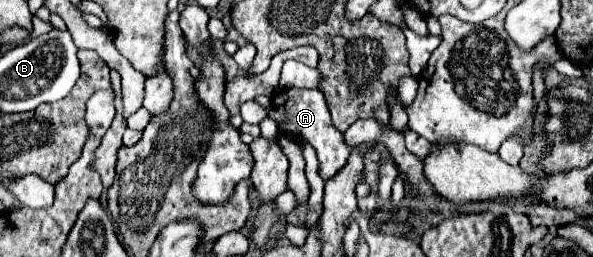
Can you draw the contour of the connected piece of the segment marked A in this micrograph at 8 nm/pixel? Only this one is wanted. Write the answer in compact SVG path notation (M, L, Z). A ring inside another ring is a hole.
M317 89L293 91L293 101L287 101L285 99L285 93L281 91L281 95L273 97L273 103L267 109L267 113L269 113L271 119L275 119L275 123L279 125L279 129L283 133L291 135L293 139L299 139L299 141L309 143L317 151L319 175L325 181L329 181L331 177L335 177L345 167L351 149L343 143L343 133L333 127L331 115L329 115L329 109L327 109L327 103L323 99L323 93L319 93Z

